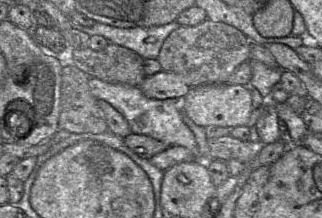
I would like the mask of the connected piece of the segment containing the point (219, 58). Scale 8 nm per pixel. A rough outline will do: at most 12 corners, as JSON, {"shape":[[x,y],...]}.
{"shape":[[206,19],[162,44],[162,70],[190,87],[225,84],[251,41]]}

